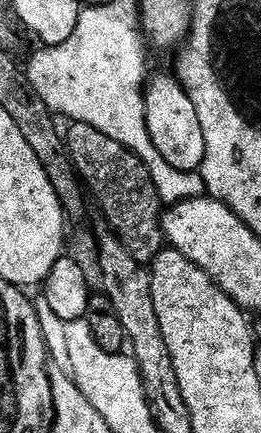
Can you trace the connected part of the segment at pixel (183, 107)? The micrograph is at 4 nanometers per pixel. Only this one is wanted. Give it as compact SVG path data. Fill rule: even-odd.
M175 74L154 75L147 80L144 89L144 120L150 141L154 141L154 149L162 153L166 165L179 171L199 172L204 163L206 137L202 137L198 109L194 109L194 101L190 101L188 90L181 85Z

